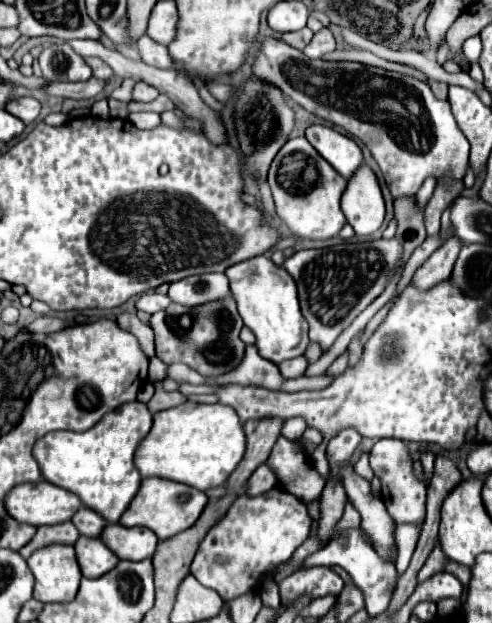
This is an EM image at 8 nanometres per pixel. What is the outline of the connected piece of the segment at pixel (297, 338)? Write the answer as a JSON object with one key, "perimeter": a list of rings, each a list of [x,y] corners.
{"perimeter":[[[256,256],[252,260],[238,262],[224,274],[230,280],[230,290],[244,324],[256,336],[256,348],[260,356],[276,364],[302,356],[306,346],[310,344],[309,325],[301,313],[294,278],[286,274],[284,268],[276,266],[268,256]]]}

